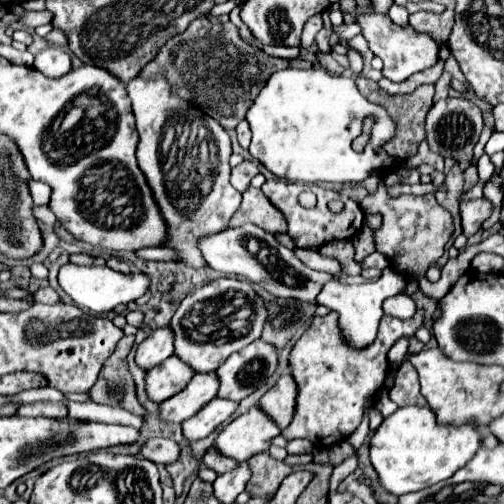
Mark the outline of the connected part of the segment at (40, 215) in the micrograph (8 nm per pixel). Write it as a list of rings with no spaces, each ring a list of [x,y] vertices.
[[[33,206],[33,214],[35,214],[35,218],[37,218],[37,220],[45,222],[47,226],[55,226],[55,222],[57,222],[57,218],[53,216],[53,212],[51,212],[49,208],[43,208],[43,206]]]

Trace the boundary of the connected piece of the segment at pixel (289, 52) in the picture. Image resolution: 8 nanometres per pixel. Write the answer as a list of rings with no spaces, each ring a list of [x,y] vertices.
[[[263,46],[263,52],[275,58],[297,58],[299,56],[299,48],[297,46]]]

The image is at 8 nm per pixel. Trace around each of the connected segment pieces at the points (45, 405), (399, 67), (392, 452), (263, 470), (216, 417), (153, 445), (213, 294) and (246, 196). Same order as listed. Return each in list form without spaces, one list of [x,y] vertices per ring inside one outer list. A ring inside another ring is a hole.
[[[31,402],[23,404],[17,410],[19,416],[45,416],[45,418],[65,418],[67,416],[67,406],[63,402]]]
[[[369,14],[357,18],[357,24],[363,28],[363,36],[369,44],[369,50],[383,60],[383,76],[391,82],[403,82],[415,72],[423,72],[437,64],[439,44],[425,32],[415,32],[409,24],[397,26],[387,14]]]
[[[405,406],[405,408],[399,408],[389,418],[385,418],[383,424],[377,428],[377,432],[373,434],[371,464],[377,470],[383,488],[395,496],[401,496],[401,494],[423,490],[441,480],[447,480],[475,456],[479,446],[481,446],[481,436],[473,422],[463,426],[441,426],[435,418],[435,412],[429,406]]]
[[[261,452],[249,460],[253,478],[247,484],[251,496],[273,496],[281,480],[297,470],[297,466],[287,466],[281,460],[271,458],[267,452]]]
[[[215,398],[201,412],[197,412],[197,416],[193,416],[181,424],[185,438],[191,442],[207,438],[219,424],[223,424],[237,410],[237,406],[239,406],[239,402]]]
[[[151,438],[139,456],[149,458],[155,464],[173,464],[179,460],[181,446],[171,438]]]
[[[219,278],[209,284],[201,284],[193,288],[189,296],[185,296],[171,318],[171,328],[175,332],[175,354],[195,372],[213,372],[233,352],[259,340],[265,320],[265,302],[249,282],[237,278]]]
[[[249,188],[247,192],[243,192],[243,202],[237,214],[233,214],[231,218],[231,226],[249,222],[271,234],[287,234],[283,212],[279,212],[259,188]]]

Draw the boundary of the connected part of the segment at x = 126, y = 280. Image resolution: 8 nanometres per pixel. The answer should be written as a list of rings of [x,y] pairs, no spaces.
[[[68,263],[61,267],[58,275],[59,284],[63,290],[73,298],[73,302],[89,312],[105,314],[119,304],[129,304],[141,298],[149,290],[149,276],[143,272],[137,274],[123,274],[111,270],[107,266],[77,266]]]

